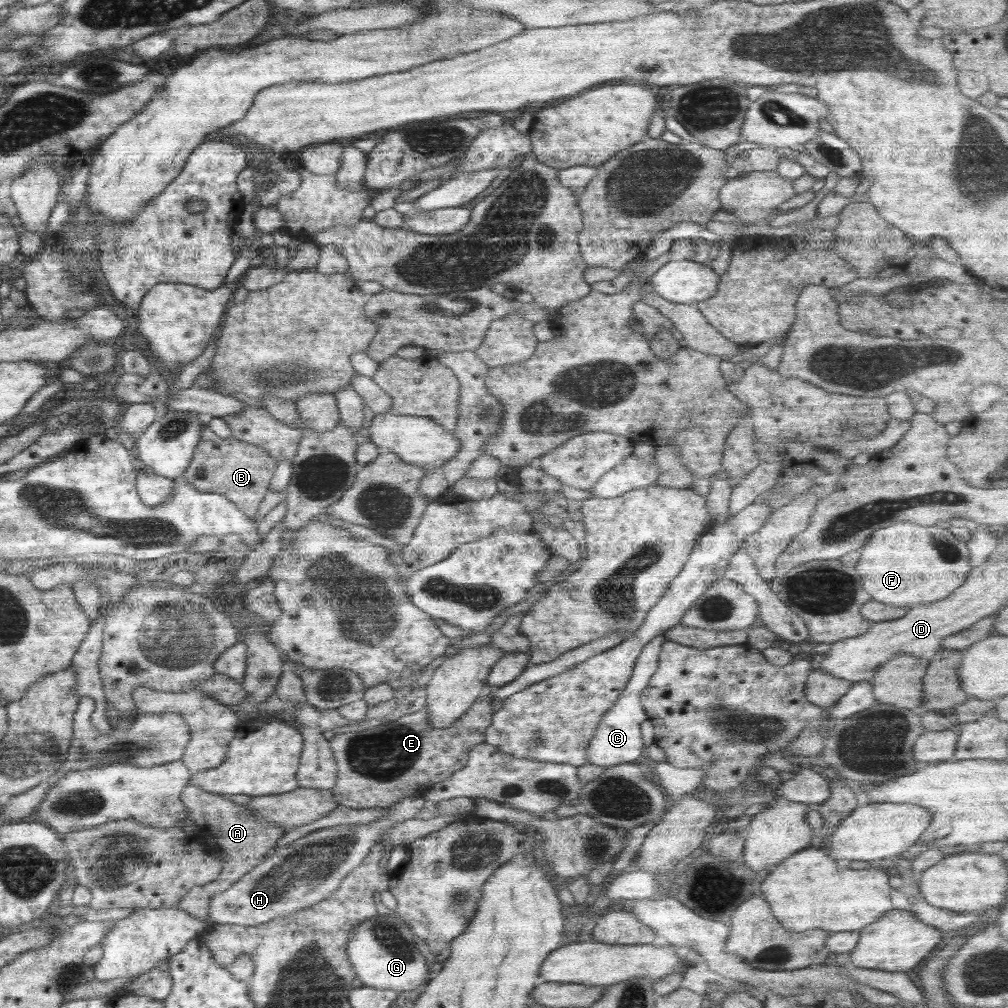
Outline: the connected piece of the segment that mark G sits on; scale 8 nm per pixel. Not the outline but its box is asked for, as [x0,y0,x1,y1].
[348,910,430,990]

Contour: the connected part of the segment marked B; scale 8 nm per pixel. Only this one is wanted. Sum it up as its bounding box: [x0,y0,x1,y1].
[183,423,278,518]

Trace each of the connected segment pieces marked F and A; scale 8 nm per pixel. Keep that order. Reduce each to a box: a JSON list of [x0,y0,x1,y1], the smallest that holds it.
[[853,522,972,607],[177,784,289,921]]

